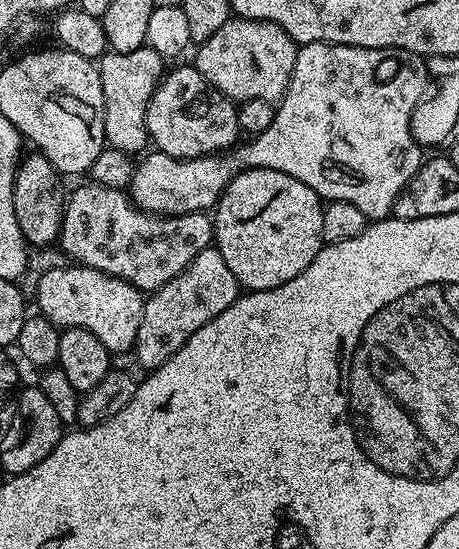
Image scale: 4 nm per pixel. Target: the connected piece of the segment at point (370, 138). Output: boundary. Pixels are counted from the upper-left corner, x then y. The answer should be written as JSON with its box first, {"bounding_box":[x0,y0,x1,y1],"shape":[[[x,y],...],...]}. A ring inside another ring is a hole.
{"bounding_box":[129,43,429,220],"shape":[[[304,43],[299,47],[293,77],[287,92],[278,100],[273,125],[269,125],[269,129],[247,141],[251,143],[240,142],[223,154],[202,155],[196,159],[178,159],[157,150],[152,150],[151,155],[144,154],[144,159],[140,158],[135,164],[129,188],[131,199],[142,211],[154,215],[207,213],[223,196],[232,177],[242,171],[264,167],[297,177],[297,181],[309,185],[309,189],[316,191],[324,201],[357,205],[368,220],[386,219],[394,212],[397,197],[405,185],[409,185],[425,158],[425,152],[419,148],[420,140],[413,130],[415,106],[423,102],[429,91],[427,67],[423,63],[426,62],[412,51],[396,51],[393,47],[369,49],[340,43]],[[393,57],[399,71],[393,72],[391,79],[382,83],[379,70]]]}

